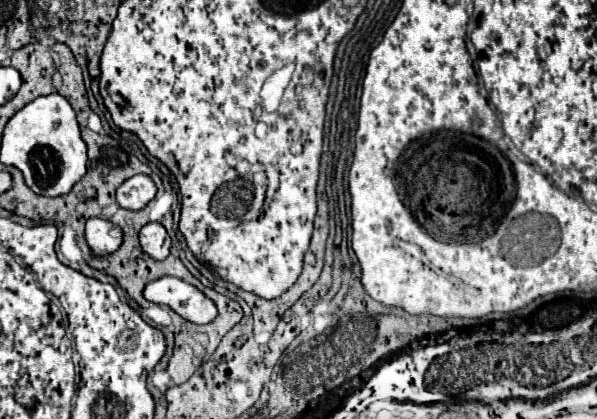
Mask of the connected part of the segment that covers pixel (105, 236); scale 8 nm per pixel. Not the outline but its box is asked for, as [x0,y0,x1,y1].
[86,217,122,255]

